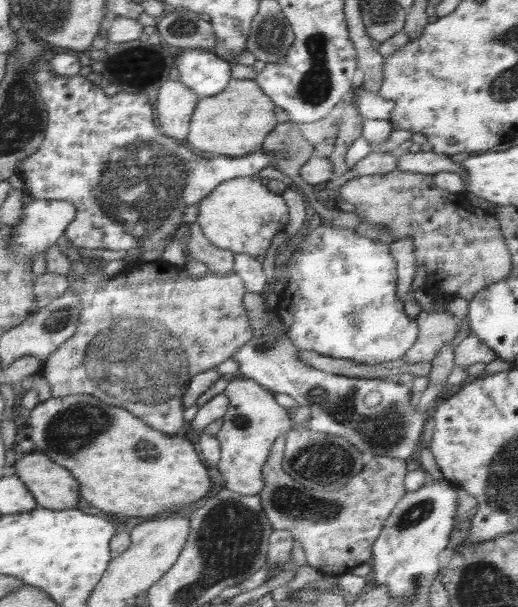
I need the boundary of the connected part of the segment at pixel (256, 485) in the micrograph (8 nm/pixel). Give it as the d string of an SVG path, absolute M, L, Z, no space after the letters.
M236 377L235 380L228 383L228 387L224 389L223 393L228 398L229 404L225 415L221 418L224 426L215 436L221 443L221 461L216 466L224 482L226 482L225 489L237 492L240 495L254 496L264 489L265 481L262 470L270 453L272 453L276 439L284 437L295 427L292 421L293 415L286 408L276 403L274 392L249 378Z

